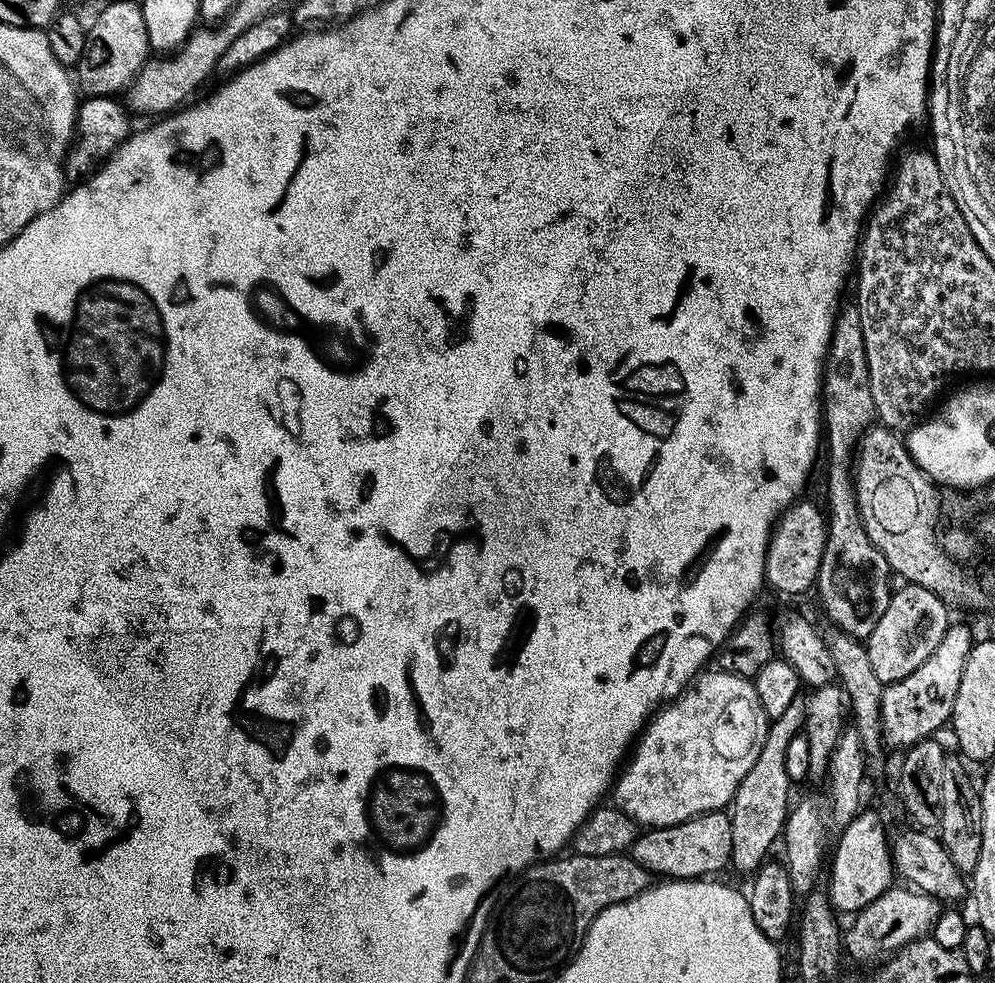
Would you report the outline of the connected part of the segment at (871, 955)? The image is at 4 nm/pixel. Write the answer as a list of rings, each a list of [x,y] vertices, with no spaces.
[[[893,886],[883,892],[878,899],[870,902],[863,910],[855,913],[852,925],[847,925],[842,936],[842,948],[856,964],[880,966],[893,954],[900,951],[913,940],[927,937],[932,925],[940,917],[941,901],[935,900],[925,892],[913,890],[908,886]]]

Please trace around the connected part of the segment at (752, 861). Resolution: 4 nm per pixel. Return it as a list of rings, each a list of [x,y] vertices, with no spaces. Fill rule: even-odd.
[[[798,695],[794,698],[794,702],[790,702],[790,706],[786,706],[783,714],[778,714],[778,718],[769,723],[766,742],[762,742],[762,750],[758,754],[758,759],[754,761],[754,766],[750,766],[746,778],[742,778],[734,794],[730,805],[732,818],[730,864],[733,869],[736,867],[740,872],[754,874],[759,870],[760,865],[769,859],[768,851],[771,850],[772,843],[775,840],[777,843],[781,839],[790,811],[788,795],[794,788],[793,780],[786,774],[786,750],[790,746],[790,738],[803,733],[807,710],[805,697]]]

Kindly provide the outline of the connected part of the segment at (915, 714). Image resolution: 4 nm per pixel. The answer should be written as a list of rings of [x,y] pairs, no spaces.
[[[949,623],[938,650],[906,678],[887,685],[880,703],[880,717],[884,723],[884,743],[889,749],[907,750],[920,740],[937,735],[940,727],[952,718],[954,702],[958,698],[958,686],[962,682],[962,670],[974,643],[974,635],[964,624]]]

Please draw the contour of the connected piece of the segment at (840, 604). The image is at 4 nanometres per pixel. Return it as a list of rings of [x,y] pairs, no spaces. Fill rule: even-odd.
[[[854,306],[846,308],[837,315],[828,347],[828,359],[824,361],[822,428],[826,433],[826,456],[828,452],[828,541],[822,554],[818,589],[820,600],[824,603],[824,612],[833,624],[831,627],[864,642],[874,626],[878,626],[878,618],[886,614],[894,583],[891,566],[878,546],[870,542],[862,526],[856,501],[854,457],[860,439],[877,423],[877,418],[870,391],[870,370],[866,362],[866,342],[862,338],[860,311]]]

